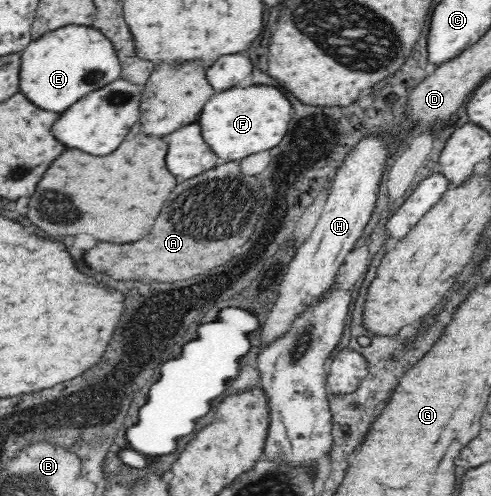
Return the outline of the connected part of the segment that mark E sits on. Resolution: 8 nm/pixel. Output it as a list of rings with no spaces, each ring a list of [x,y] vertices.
[[[70,24],[44,34],[20,53],[19,92],[34,106],[64,112],[82,96],[120,78],[112,43],[93,26]]]

